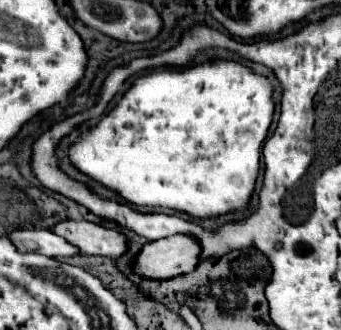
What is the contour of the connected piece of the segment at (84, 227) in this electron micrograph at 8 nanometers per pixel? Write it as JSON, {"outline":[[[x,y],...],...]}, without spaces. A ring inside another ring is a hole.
{"outline":[[[63,220],[49,228],[57,236],[65,238],[73,244],[81,254],[95,254],[95,256],[121,256],[125,252],[127,238],[105,226],[87,222],[87,220]]]}

